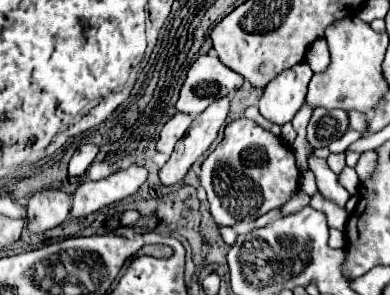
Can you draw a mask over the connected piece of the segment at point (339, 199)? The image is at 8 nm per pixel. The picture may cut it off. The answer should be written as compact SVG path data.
M310 157L310 169L314 171L316 175L316 183L318 183L318 191L324 193L328 199L332 199L334 203L338 203L340 207L346 205L346 201L350 199L350 193L340 185L338 181L338 175L332 173L326 165L324 159L318 159L318 157Z

